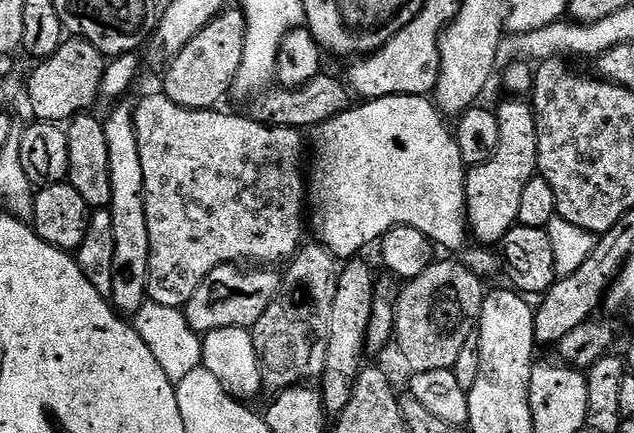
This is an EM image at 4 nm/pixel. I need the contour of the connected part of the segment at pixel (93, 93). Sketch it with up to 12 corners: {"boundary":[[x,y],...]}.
{"boundary":[[68,37],[25,82],[41,122],[100,101],[108,59]]}

